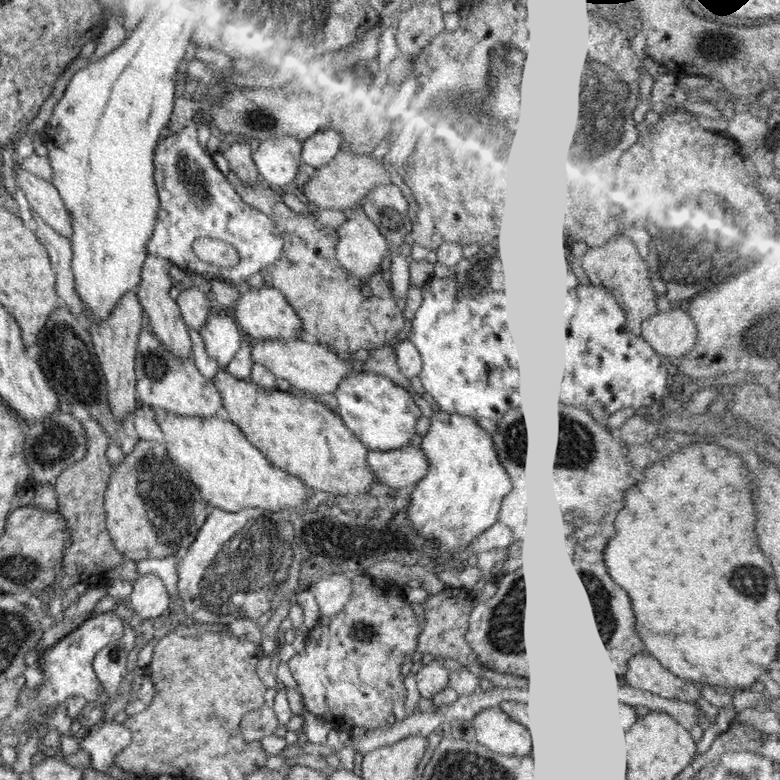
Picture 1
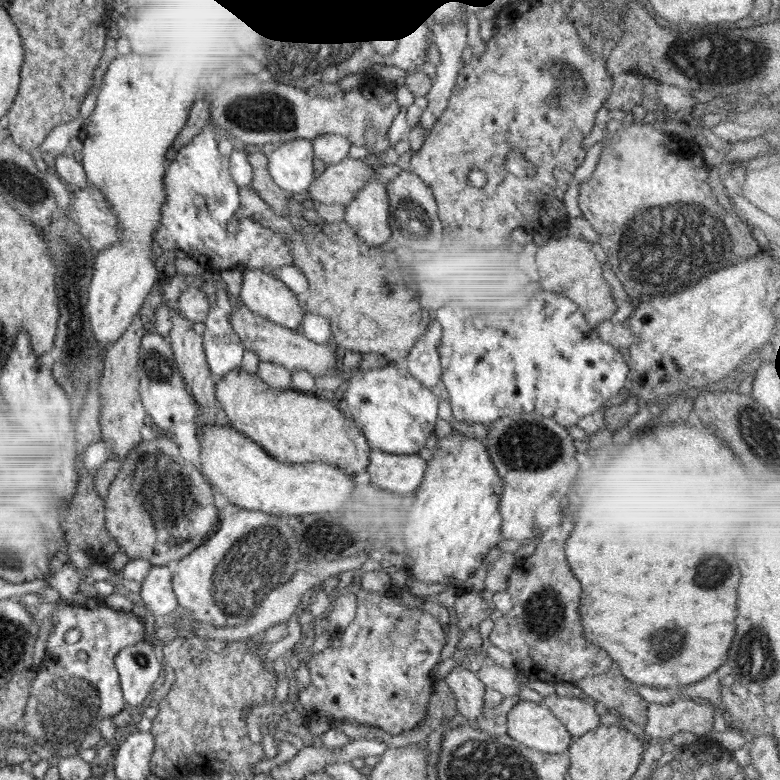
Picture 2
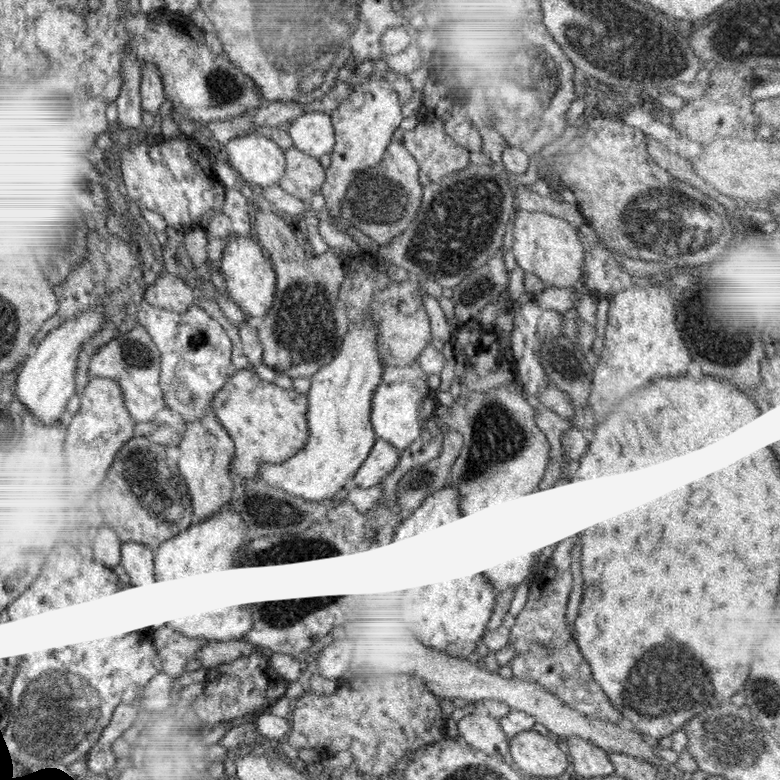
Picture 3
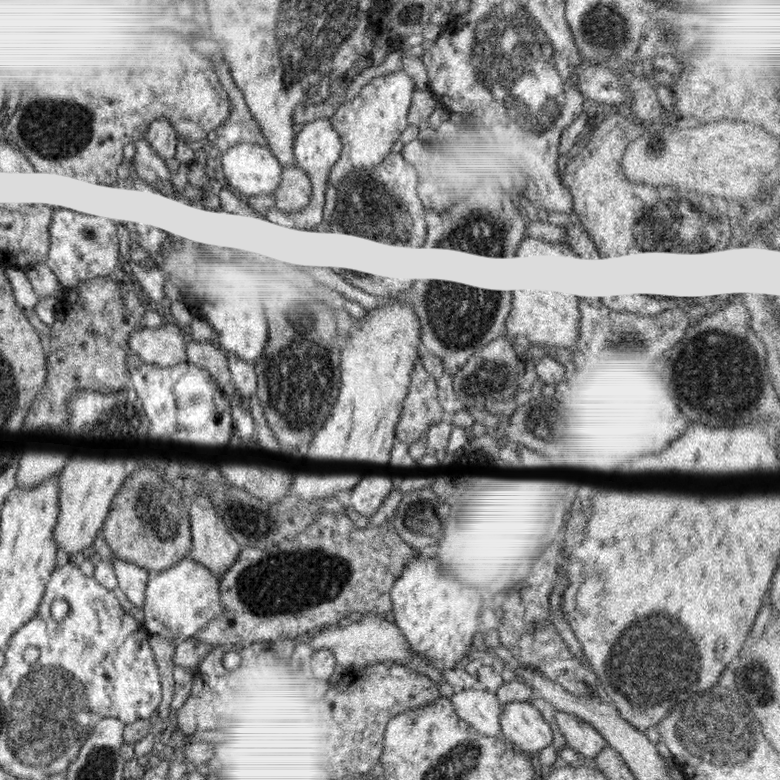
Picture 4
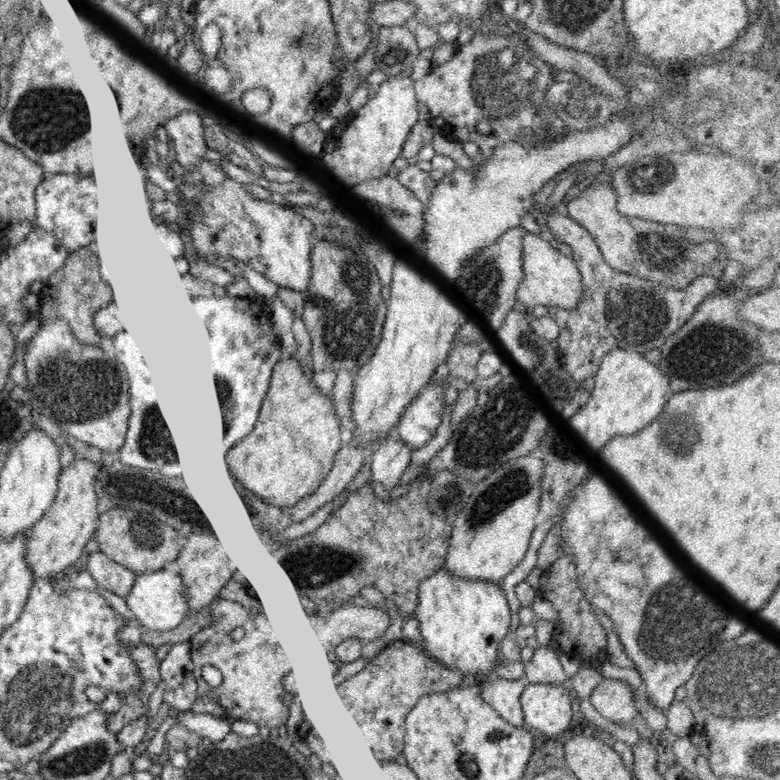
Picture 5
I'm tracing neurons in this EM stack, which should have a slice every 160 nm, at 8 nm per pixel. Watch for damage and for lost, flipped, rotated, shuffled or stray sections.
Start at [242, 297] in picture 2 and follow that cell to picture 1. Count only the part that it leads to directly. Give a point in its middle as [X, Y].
[266, 314]

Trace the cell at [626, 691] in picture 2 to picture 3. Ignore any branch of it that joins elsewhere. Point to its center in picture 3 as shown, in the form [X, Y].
[646, 778]

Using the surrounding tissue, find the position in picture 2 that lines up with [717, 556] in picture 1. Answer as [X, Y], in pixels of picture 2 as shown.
[680, 554]

